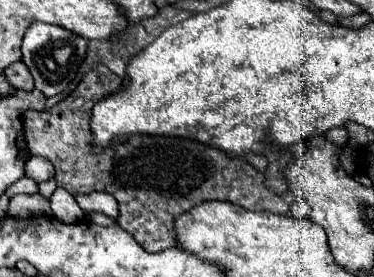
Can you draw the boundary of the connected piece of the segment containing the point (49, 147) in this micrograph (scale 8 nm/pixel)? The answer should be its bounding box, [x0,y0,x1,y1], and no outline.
[24,65,298,253]

